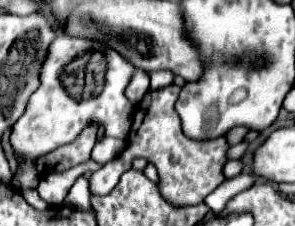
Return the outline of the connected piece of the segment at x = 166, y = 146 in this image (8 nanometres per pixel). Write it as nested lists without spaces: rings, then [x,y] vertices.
[[[177,85],[151,89],[147,91],[147,95],[143,95],[143,99],[135,105],[127,147],[89,177],[91,195],[107,195],[115,187],[123,171],[131,169],[131,161],[135,157],[143,157],[157,167],[159,193],[167,199],[167,203],[173,203],[173,207],[201,203],[225,179],[221,173],[223,165],[227,163],[225,153],[229,149],[225,137],[211,139],[211,145],[197,145],[193,139],[187,139],[187,135],[183,135],[183,131],[179,129],[179,115],[173,107],[177,95],[179,95]]]

